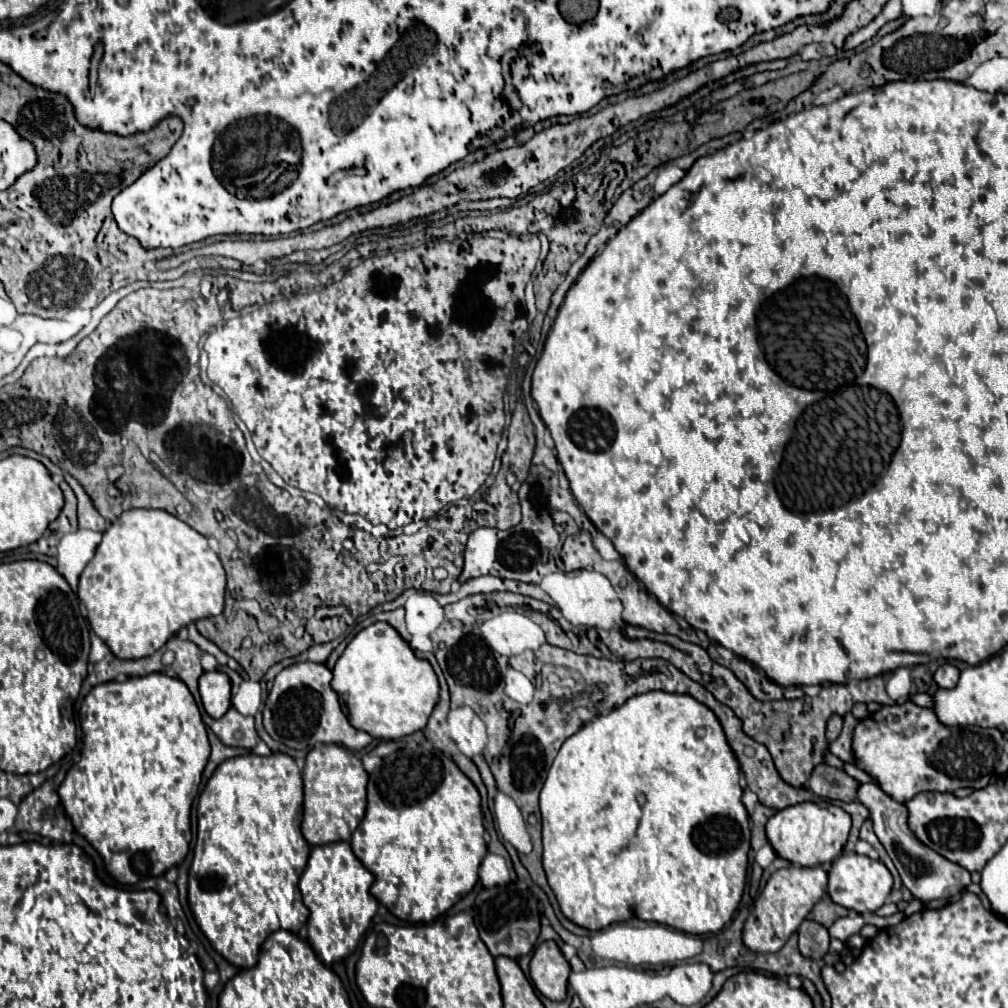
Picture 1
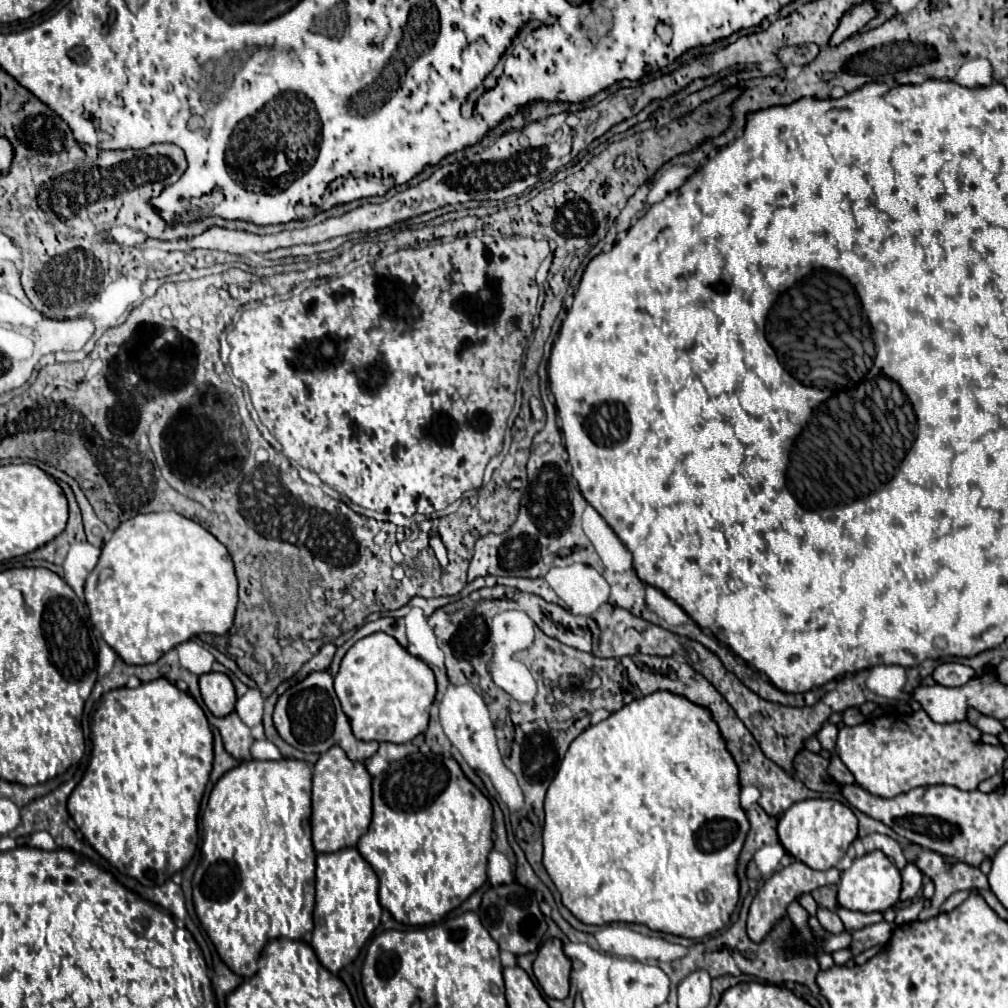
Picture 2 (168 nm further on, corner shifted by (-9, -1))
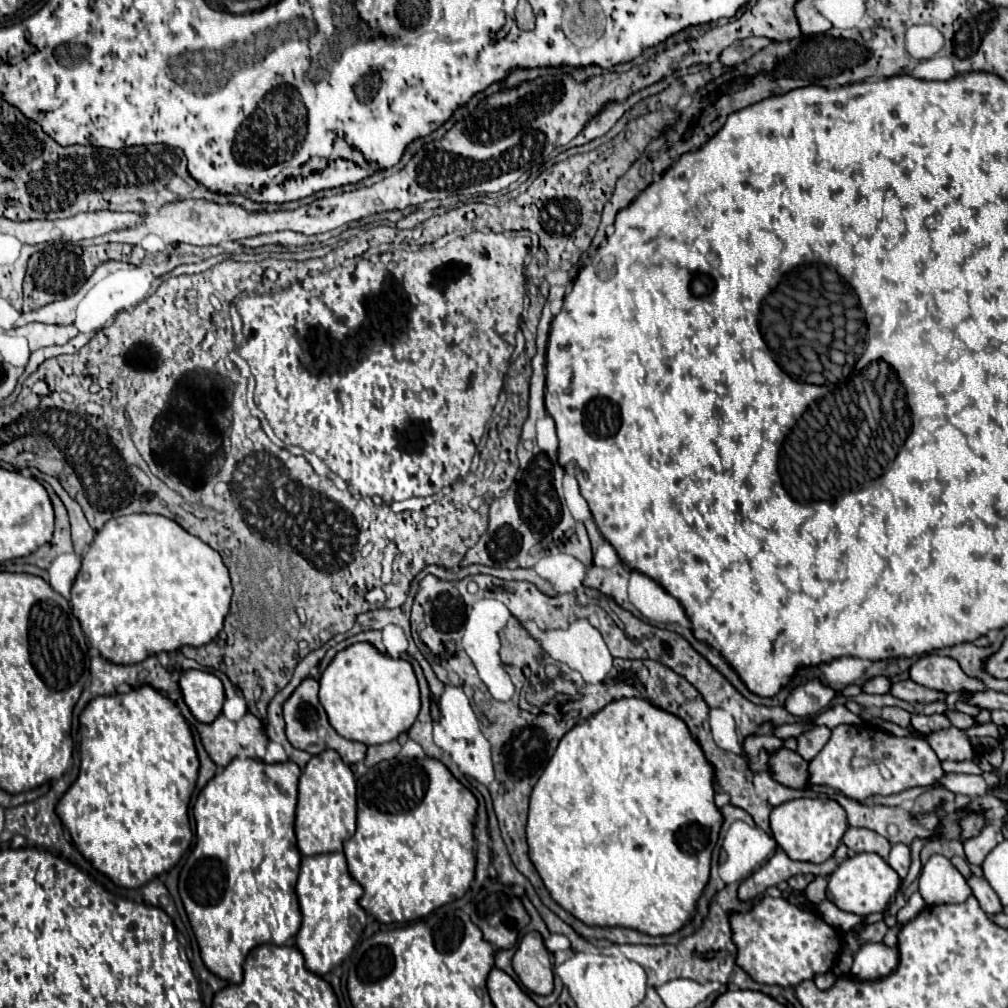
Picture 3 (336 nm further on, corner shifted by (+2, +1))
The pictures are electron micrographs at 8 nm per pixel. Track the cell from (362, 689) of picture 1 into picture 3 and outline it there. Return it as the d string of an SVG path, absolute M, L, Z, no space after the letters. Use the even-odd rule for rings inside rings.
M353 644L339 652L319 680L319 702L335 732L361 744L385 744L407 732L419 714L419 686L407 660L389 658L371 644Z

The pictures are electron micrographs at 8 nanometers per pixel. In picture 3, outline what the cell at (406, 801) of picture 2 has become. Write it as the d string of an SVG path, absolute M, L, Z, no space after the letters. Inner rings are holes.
M393 758L375 764L357 780L357 832L345 842L349 874L363 888L361 908L377 922L413 922L461 898L475 876L473 820L477 798L435 758Z

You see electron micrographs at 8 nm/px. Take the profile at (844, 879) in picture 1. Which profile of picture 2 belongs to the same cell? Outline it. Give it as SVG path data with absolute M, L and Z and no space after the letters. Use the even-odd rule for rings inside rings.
M880 850L854 858L852 866L842 872L842 878L838 882L840 906L856 912L866 912L866 914L884 912L898 902L898 896L900 896L900 870L886 858L886 854L880 854Z

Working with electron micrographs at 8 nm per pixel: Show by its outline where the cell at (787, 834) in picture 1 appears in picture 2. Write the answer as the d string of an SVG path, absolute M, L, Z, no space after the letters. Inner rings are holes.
M816 798L796 802L790 810L786 810L778 820L778 838L780 844L800 862L814 870L828 870L844 858L848 846L856 840L858 826L854 812L838 800Z

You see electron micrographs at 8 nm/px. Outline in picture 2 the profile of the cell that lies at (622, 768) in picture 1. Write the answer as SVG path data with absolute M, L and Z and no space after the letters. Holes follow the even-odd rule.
M656 692L648 694L640 700L632 700L622 710L614 712L610 718L600 724L588 726L568 748L558 774L554 776L548 792L546 792L546 820L544 820L544 868L556 884L562 904L584 924L604 926L610 922L636 922L646 924L652 930L682 936L682 938L704 938L712 932L722 930L732 912L736 910L740 898L740 880L736 876L736 864L744 846L744 840L750 830L750 822L746 812L740 806L740 780L738 766L728 748L724 746L724 738L720 730L716 730L716 722L712 722L712 714L704 710L704 706L696 706L688 702L688 698L680 698L678 694Z

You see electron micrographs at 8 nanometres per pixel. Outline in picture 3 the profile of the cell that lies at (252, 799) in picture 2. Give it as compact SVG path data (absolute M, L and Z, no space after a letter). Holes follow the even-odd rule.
M237 758L209 780L195 802L193 816L197 824L197 842L181 870L179 894L199 942L203 964L209 972L227 982L241 982L241 966L253 948L261 944L283 946L301 926L301 910L295 894L301 854L293 830L300 774L301 769L291 760L283 764L265 764L253 758Z

